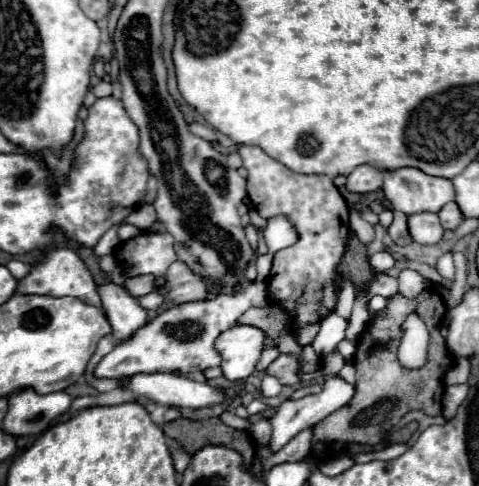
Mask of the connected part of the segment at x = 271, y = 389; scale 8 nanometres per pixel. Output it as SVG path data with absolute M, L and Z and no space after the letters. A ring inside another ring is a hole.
M265 375L263 383L261 383L261 393L263 393L265 397L275 397L275 395L279 395L279 391L281 391L281 383L279 383L275 377Z

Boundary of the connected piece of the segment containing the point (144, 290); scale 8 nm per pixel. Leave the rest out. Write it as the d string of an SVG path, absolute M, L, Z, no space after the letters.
M137 275L137 277L127 277L125 281L125 289L135 297L147 295L151 291L159 291L159 287L161 285L155 283L155 275Z

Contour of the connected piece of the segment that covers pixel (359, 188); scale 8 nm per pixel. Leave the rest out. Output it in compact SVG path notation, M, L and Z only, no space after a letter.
M359 165L347 177L347 189L353 193L371 193L381 189L383 185L383 171L373 165Z

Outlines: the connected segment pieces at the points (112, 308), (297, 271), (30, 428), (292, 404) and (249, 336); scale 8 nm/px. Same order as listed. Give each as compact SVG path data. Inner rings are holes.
M103 283L97 287L97 293L113 327L115 339L129 339L139 327L147 323L147 311L139 307L137 299L131 297L121 285Z
M239 147L247 169L247 193L261 217L287 217L297 229L299 241L275 253L267 287L271 299L283 307L295 323L315 323L335 307L337 263L349 239L349 205L327 175L297 175L259 147Z
M19 389L9 395L9 411L1 429L11 435L39 435L55 417L63 415L71 405L71 397L65 391L39 395L33 389Z
M327 377L325 379L325 385L323 385L323 391L317 393L317 395L307 395L299 401L293 401L293 399L287 399L285 403L281 403L275 411L275 415L271 417L271 429L273 429L273 435L271 435L271 451L279 451L285 443L289 443L299 431L307 429L307 427L313 427L317 425L321 419L325 419L329 413L337 411L339 407L347 405L351 401L351 397L355 395L355 385L343 381L341 377Z
M235 325L219 335L215 347L223 357L221 369L229 381L243 381L255 371L265 347L265 337L265 331L251 325Z

